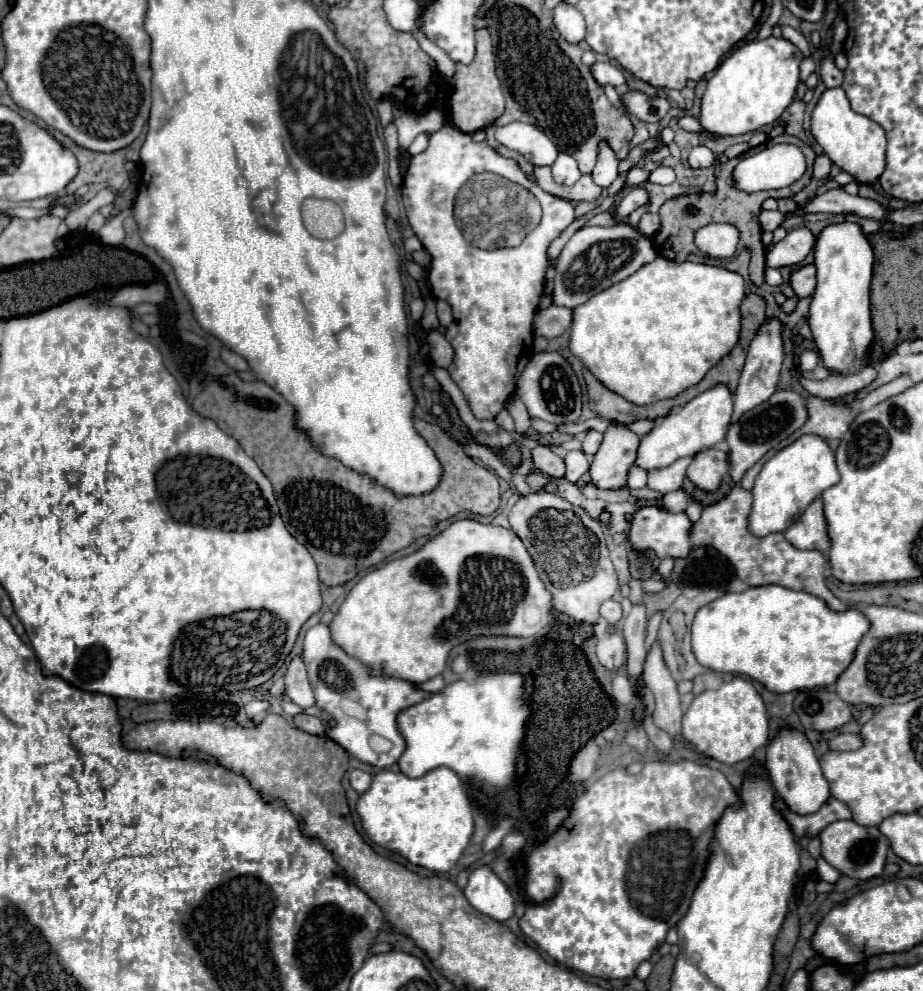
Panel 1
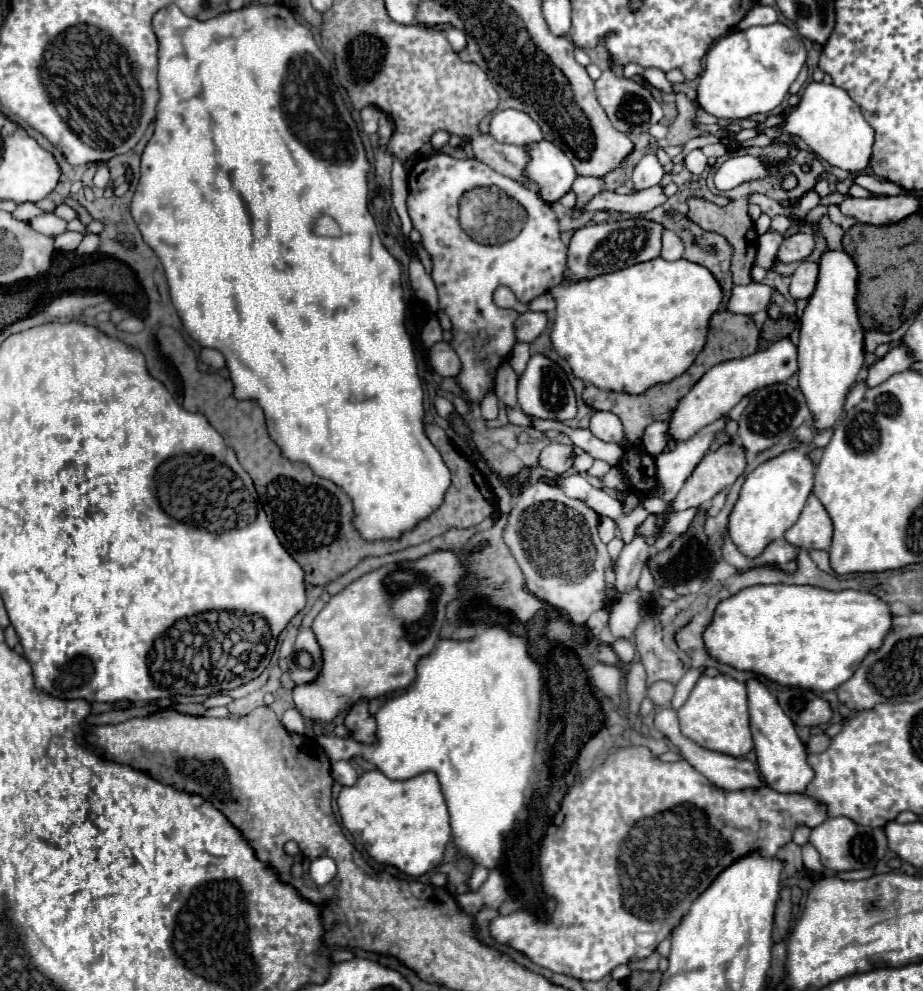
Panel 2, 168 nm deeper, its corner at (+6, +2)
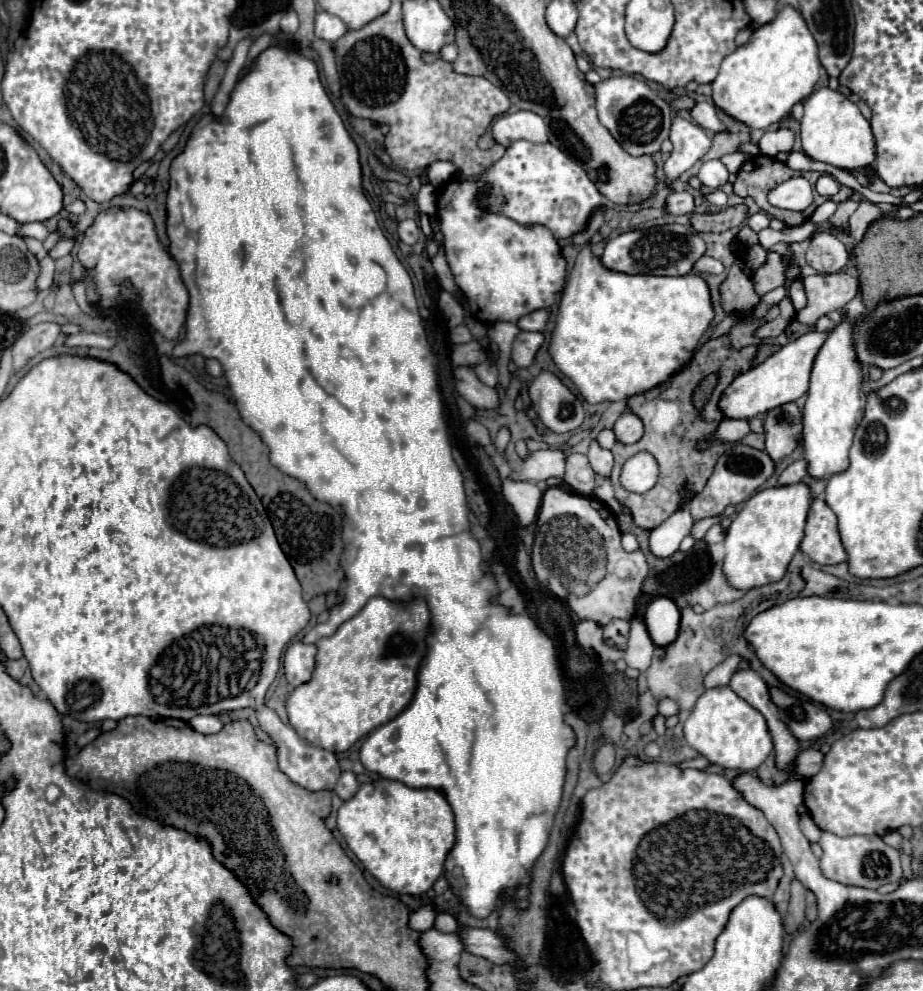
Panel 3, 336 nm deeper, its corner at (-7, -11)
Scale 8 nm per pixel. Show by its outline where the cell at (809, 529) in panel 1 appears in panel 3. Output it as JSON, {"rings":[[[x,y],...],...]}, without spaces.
{"rings":[[[815,499],[809,507],[801,551],[819,565],[837,565],[847,559],[835,513],[823,499]]]}

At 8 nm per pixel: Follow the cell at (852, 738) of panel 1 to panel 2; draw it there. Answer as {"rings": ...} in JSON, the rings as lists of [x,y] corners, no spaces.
{"rings":[[[816,734],[816,736],[812,736],[810,740],[808,740],[808,746],[806,746],[806,750],[810,752],[810,754],[820,754],[820,752],[824,752],[828,746],[830,746],[830,736],[826,736],[826,734]]]}

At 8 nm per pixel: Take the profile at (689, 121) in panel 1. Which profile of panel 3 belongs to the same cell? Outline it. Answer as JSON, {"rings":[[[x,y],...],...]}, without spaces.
{"rings":[[[821,87],[803,101],[801,117],[801,143],[803,151],[821,163],[839,169],[859,169],[875,161],[875,141],[869,121],[863,117],[859,107],[839,91]]]}

